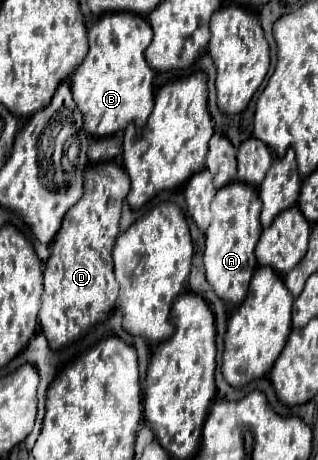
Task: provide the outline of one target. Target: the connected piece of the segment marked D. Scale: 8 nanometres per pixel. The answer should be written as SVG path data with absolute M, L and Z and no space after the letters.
M116 162L90 164L84 172L84 194L66 212L62 226L50 244L50 258L44 264L44 294L40 308L40 328L50 348L62 348L84 336L84 332L104 320L116 306L118 288L112 262L112 246L120 232L118 220L122 202L130 190L130 178Z

